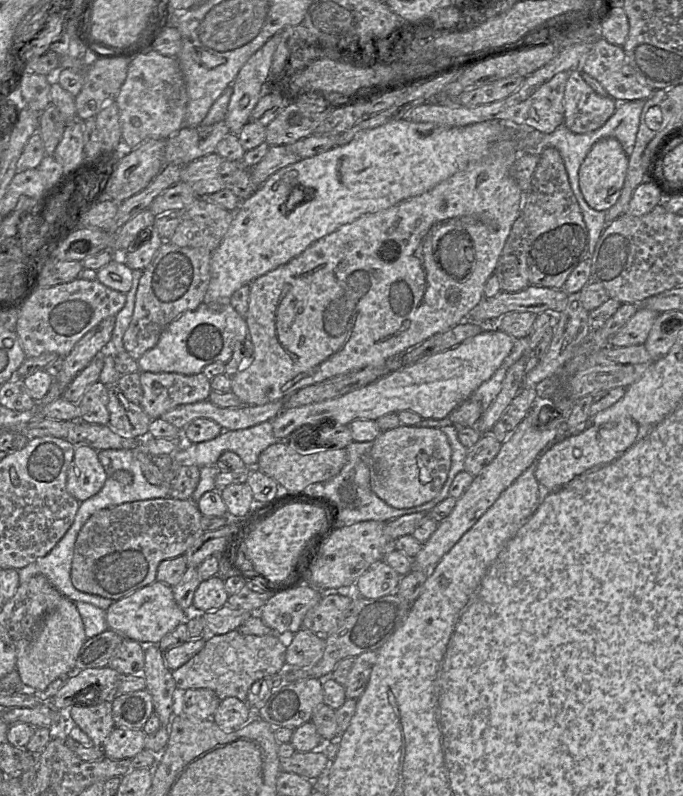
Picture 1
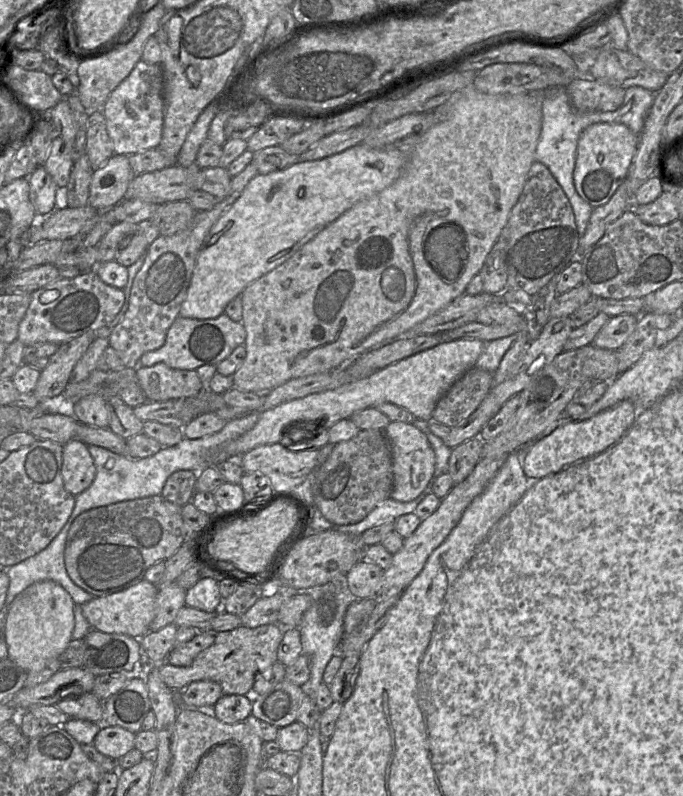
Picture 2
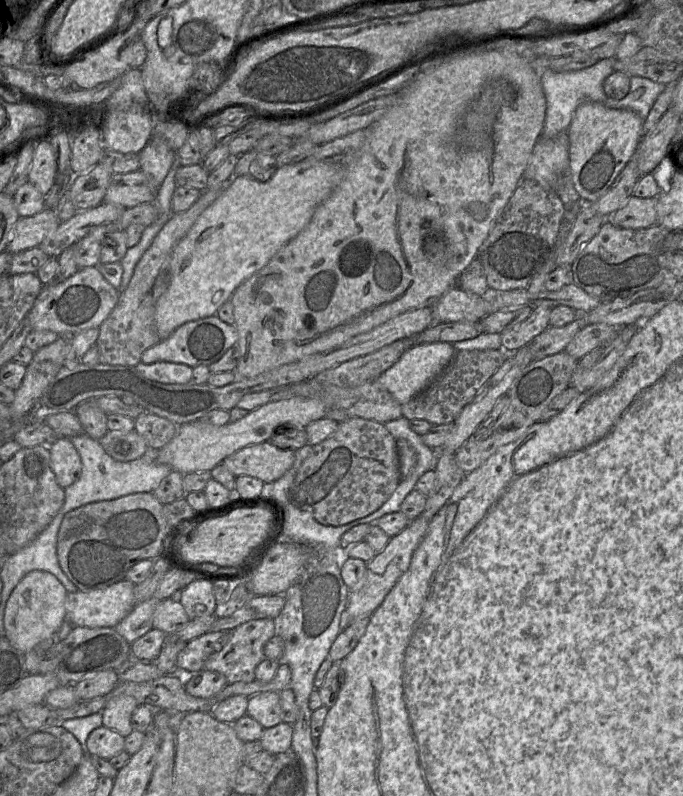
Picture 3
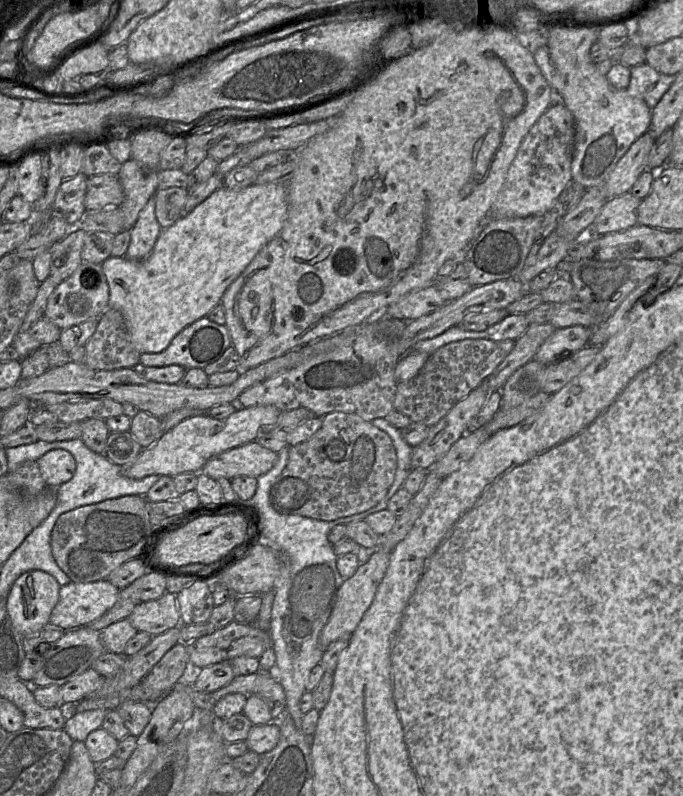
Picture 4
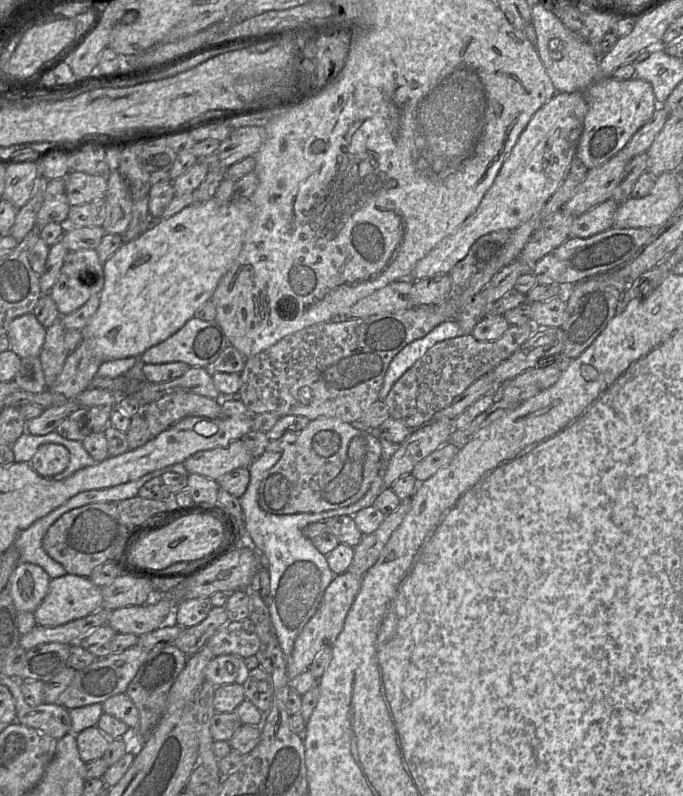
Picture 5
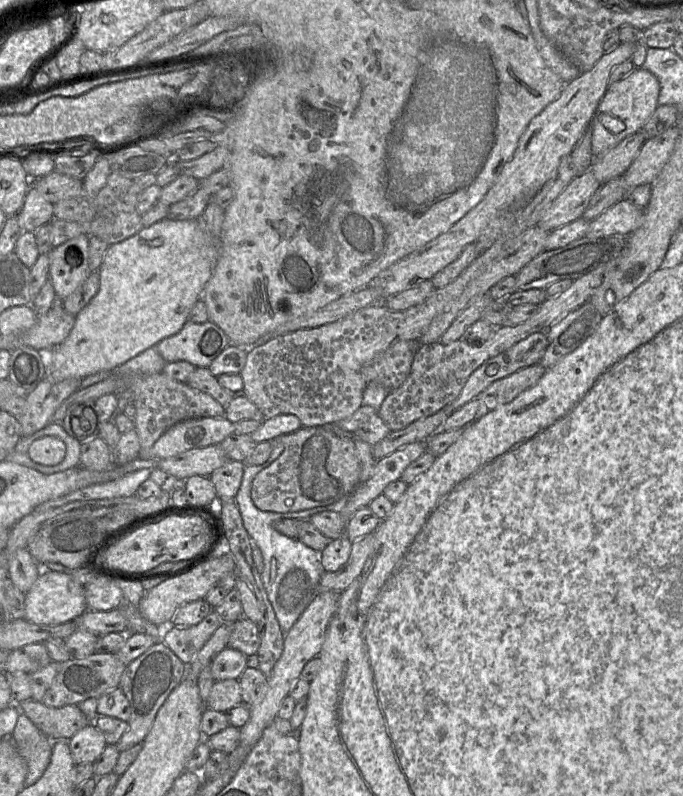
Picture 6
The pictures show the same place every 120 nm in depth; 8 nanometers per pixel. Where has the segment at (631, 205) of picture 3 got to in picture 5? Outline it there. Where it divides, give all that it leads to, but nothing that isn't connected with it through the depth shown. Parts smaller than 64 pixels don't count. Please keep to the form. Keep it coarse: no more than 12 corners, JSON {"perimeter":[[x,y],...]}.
{"perimeter":[[609,199],[576,217],[569,238],[613,227],[619,204]]}

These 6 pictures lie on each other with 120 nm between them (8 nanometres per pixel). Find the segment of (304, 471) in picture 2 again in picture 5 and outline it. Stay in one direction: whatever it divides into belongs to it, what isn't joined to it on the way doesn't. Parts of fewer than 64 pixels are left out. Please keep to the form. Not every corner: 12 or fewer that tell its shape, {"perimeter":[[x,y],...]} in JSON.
{"perimeter":[[239,439],[198,451],[182,464],[187,473],[216,481],[248,468],[252,455]]}

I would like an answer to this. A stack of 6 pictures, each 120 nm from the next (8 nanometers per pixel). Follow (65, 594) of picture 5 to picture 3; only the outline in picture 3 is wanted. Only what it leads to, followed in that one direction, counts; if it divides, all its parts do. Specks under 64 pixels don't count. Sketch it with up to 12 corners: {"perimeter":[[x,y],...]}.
{"perimeter":[[123,580],[68,592],[66,621],[114,628],[137,605]]}

